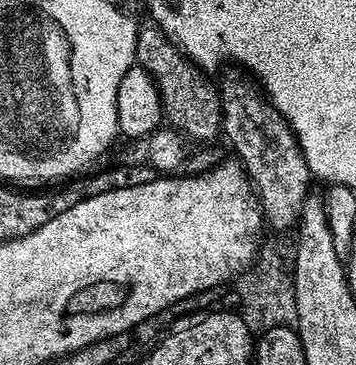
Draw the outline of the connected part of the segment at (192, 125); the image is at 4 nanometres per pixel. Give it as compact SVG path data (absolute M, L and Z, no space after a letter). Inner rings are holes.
M142 24L137 30L136 64L151 75L161 96L164 120L190 142L213 141L222 132L221 93L208 81L206 74L156 24Z

